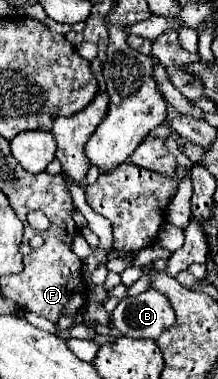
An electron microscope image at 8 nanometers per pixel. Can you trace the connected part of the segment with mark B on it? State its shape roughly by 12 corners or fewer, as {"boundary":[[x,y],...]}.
{"boundary":[[150,288],[124,298],[114,326],[130,338],[158,338],[176,320]]}

